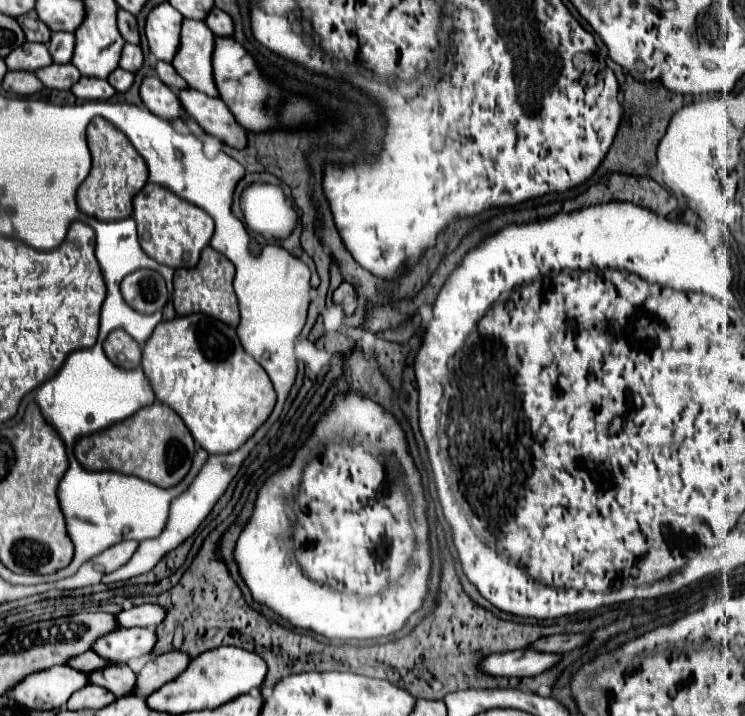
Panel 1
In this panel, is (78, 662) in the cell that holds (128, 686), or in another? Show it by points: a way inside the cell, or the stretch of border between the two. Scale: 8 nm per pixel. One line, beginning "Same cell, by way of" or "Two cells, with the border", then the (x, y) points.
Two cells, with the border (89, 675), (91, 672), (96, 672), (97, 670), (102, 670), (103, 668), (107, 668), (107, 666), (111, 666), (112, 663)

